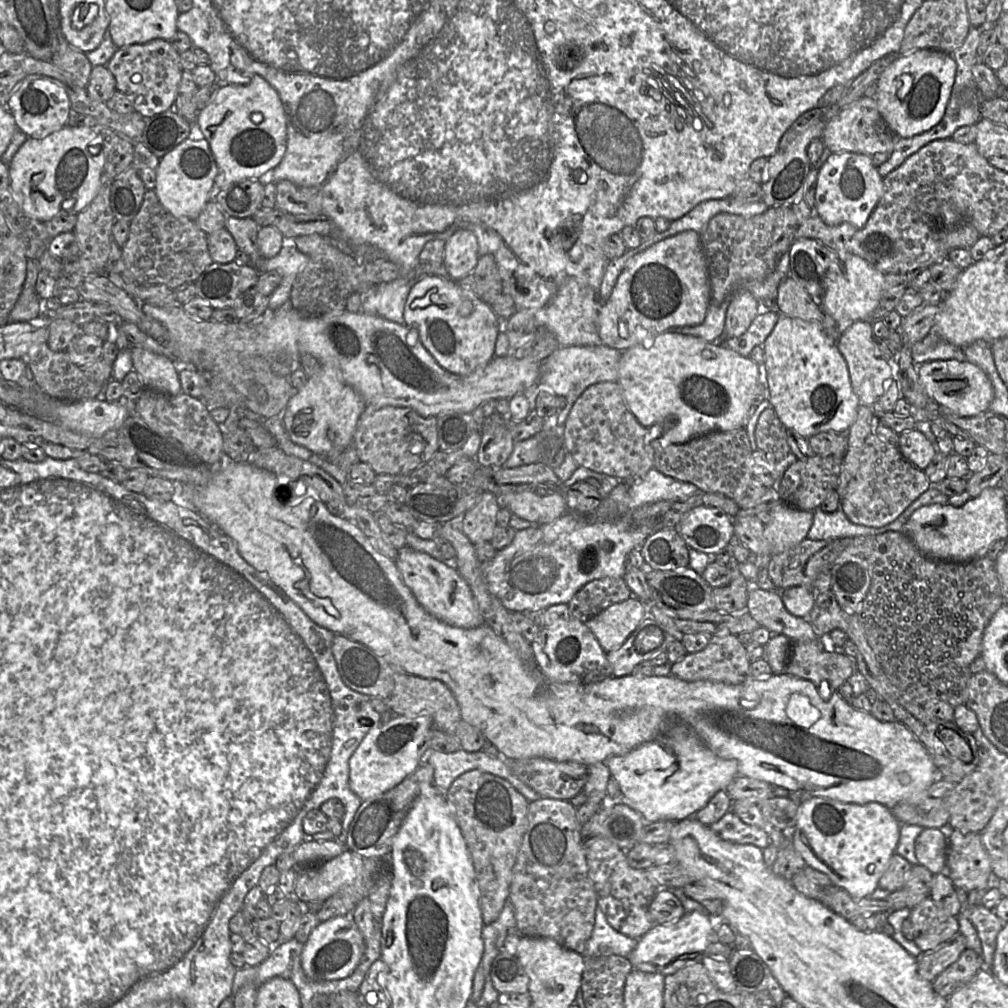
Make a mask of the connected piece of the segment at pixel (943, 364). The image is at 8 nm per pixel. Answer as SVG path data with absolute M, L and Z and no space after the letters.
M928 361L918 366L917 373L929 397L959 417L972 417L987 411L994 398L994 389L987 375L976 365L966 361Z

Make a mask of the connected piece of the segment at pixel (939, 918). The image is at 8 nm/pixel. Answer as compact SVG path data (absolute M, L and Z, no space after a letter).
M929 896L911 909L913 941L922 952L940 946L959 932L957 916L952 916L938 908Z

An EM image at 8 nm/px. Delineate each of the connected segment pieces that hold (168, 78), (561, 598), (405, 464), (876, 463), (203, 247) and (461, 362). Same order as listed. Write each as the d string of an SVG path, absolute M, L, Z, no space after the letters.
M153 39L145 44L132 44L117 49L106 67L115 78L116 90L130 98L136 112L144 118L150 118L169 109L173 109L183 72L179 55L169 41Z
M566 512L554 522L534 524L511 514L509 526L515 532L513 541L505 548L496 551L495 556L481 563L488 590L496 596L510 612L544 610L555 604L568 604L575 593L588 582L601 578L624 578L628 554L640 548L647 536L614 521L590 521L586 514Z
M366 406L358 421L354 435L354 446L360 461L370 465L376 474L408 473L427 462L439 450L437 417L424 417L408 407Z
M870 433L865 439L858 469L841 499L840 509L854 524L880 528L896 520L929 487L931 483L924 471L906 461L897 446Z
M146 189L141 207L129 227L129 236L122 247L122 256L127 269L139 285L160 284L174 290L184 283L195 282L206 267L213 263L208 249L208 235L194 220L173 216L161 204L154 190Z
M424 275L415 279L405 302L403 316L404 324L417 331L423 346L442 368L451 373L470 375L495 357L499 318L474 290L463 287L458 281L437 275Z

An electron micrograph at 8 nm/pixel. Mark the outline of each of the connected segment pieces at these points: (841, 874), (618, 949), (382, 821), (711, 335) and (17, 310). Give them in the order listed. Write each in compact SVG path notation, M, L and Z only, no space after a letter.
M810 797L801 802L796 824L789 834L795 850L804 859L806 865L826 874L833 885L845 890L856 898L870 897L878 887L900 837L900 822L892 811L878 802L864 805L842 802L827 797Z
M596 906L593 930L581 954L583 957L614 954L627 958L636 947L638 940L612 928L602 910Z
M422 763L400 784L378 796L362 801L347 831L347 850L367 858L383 858L390 854L392 841L402 825L410 807L423 790L430 790L434 782L434 770L428 763Z
M728 297L720 304L711 303L705 320L700 325L674 328L672 331L699 337L707 342L718 342L725 333L725 318L730 298Z
M28 259L24 286L8 316L8 322L35 321L41 316L42 301L36 292L39 270L38 259Z

